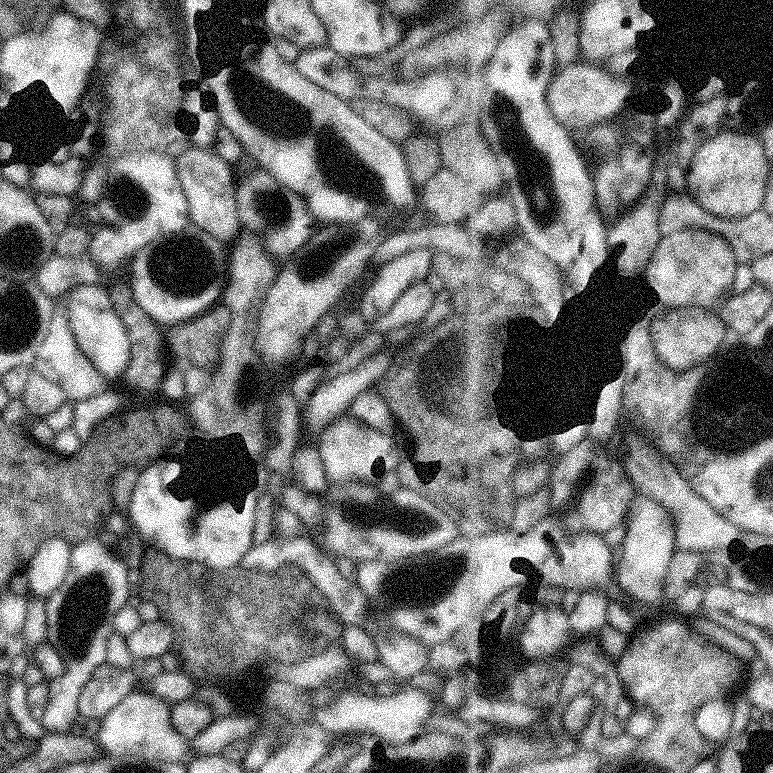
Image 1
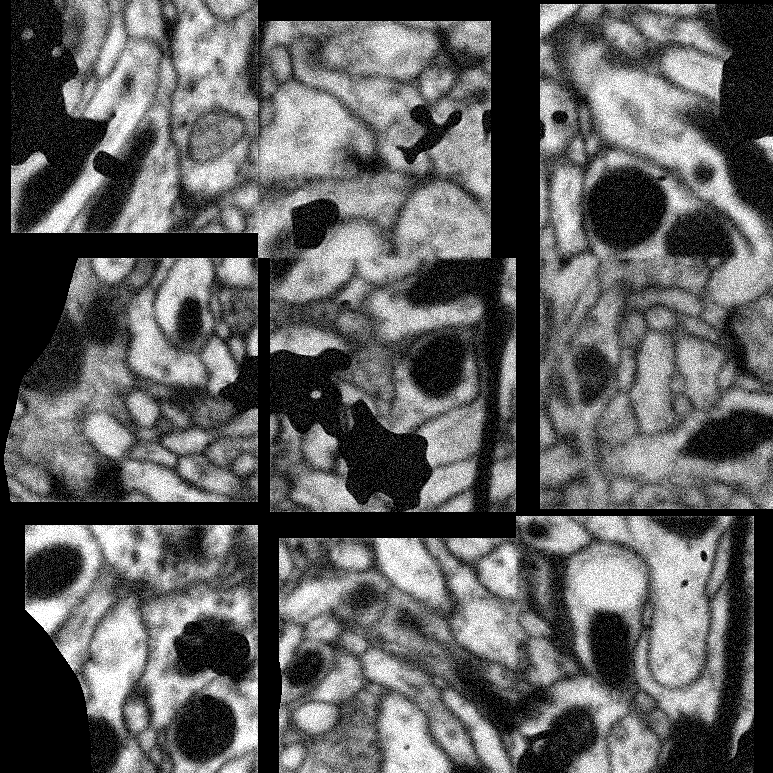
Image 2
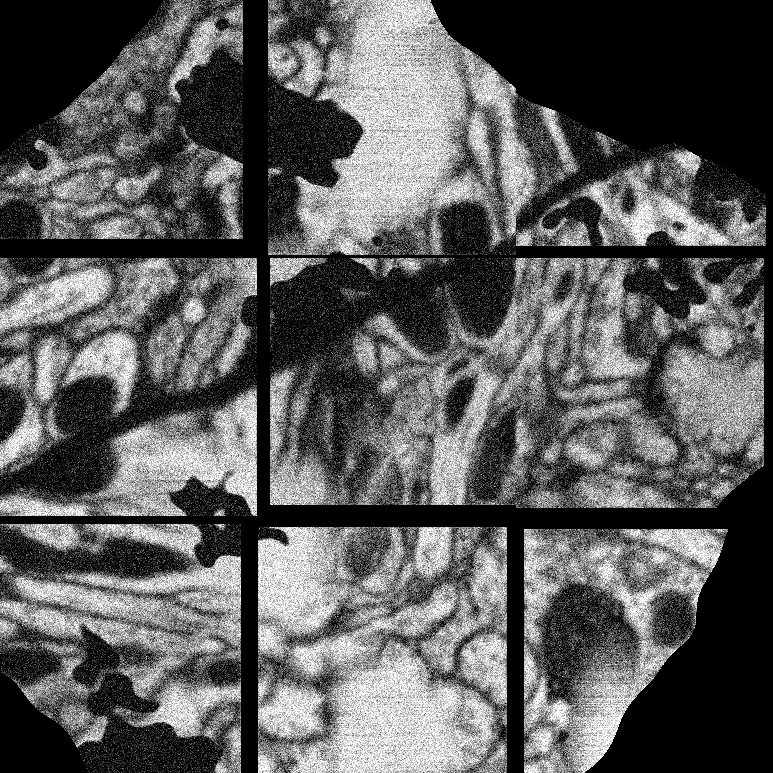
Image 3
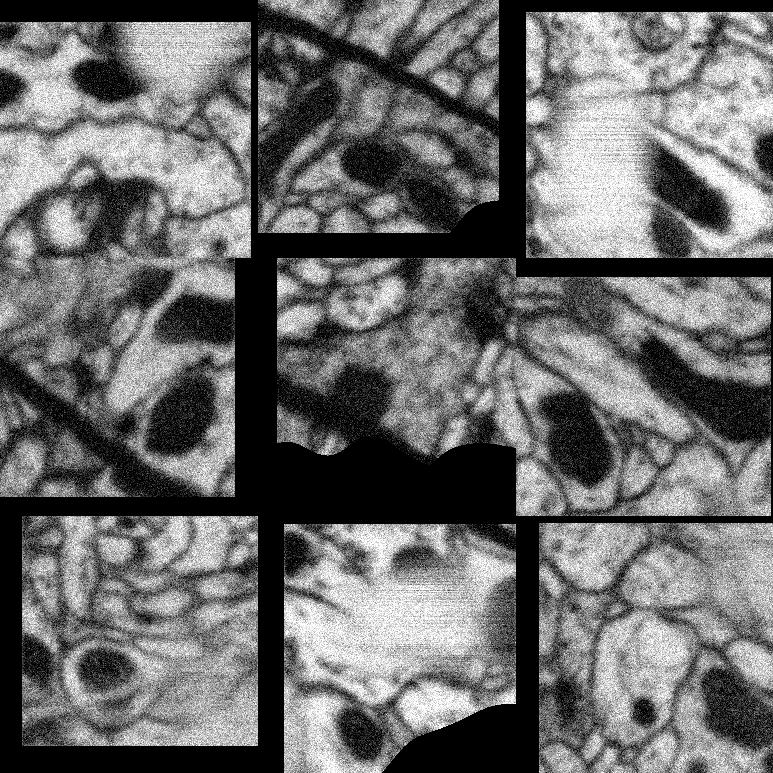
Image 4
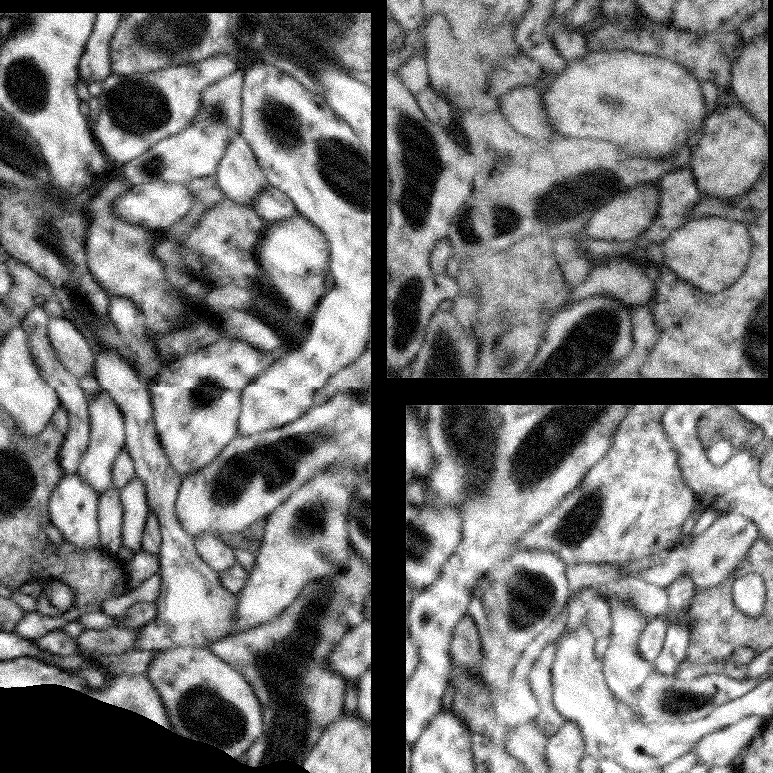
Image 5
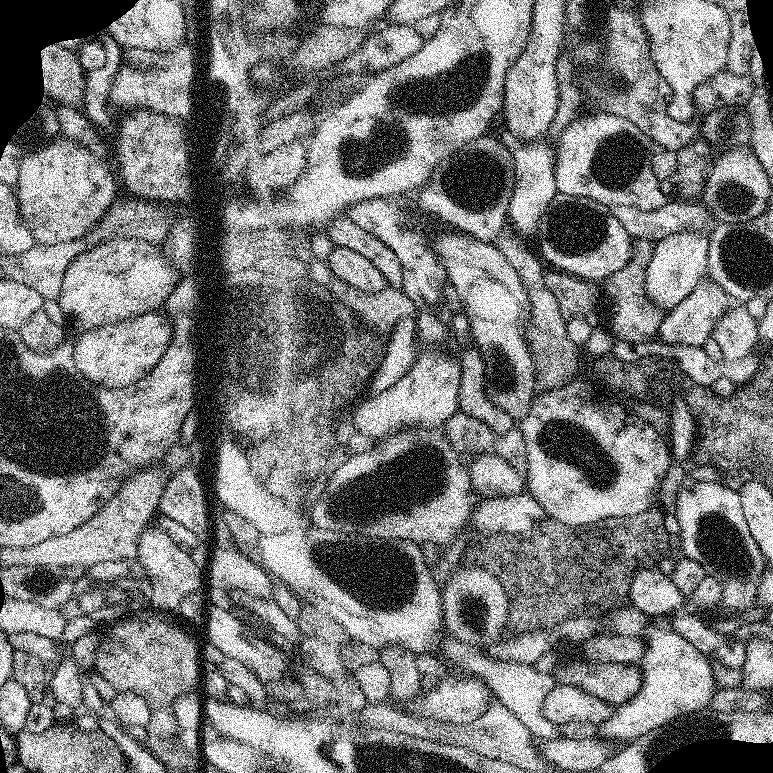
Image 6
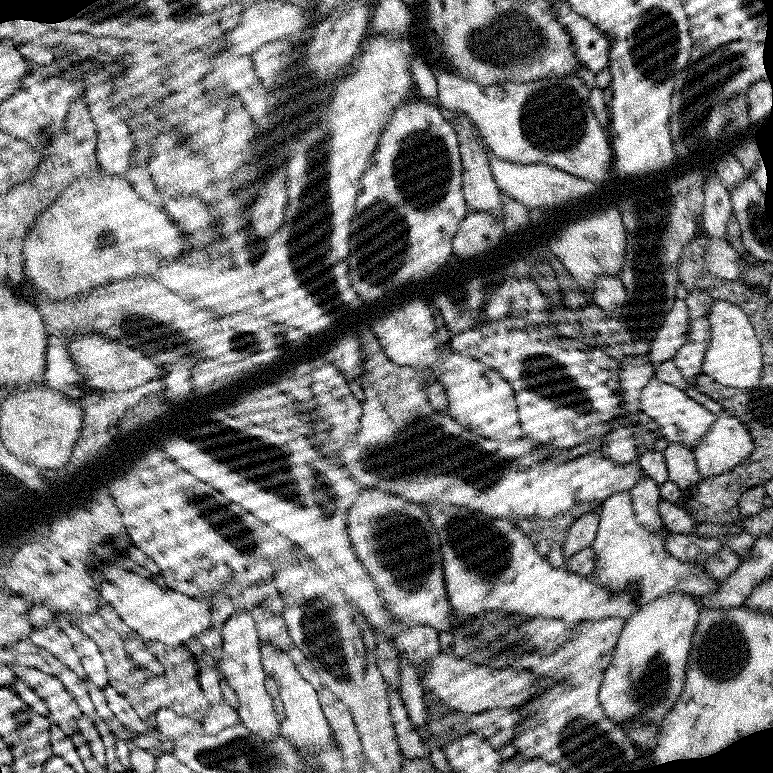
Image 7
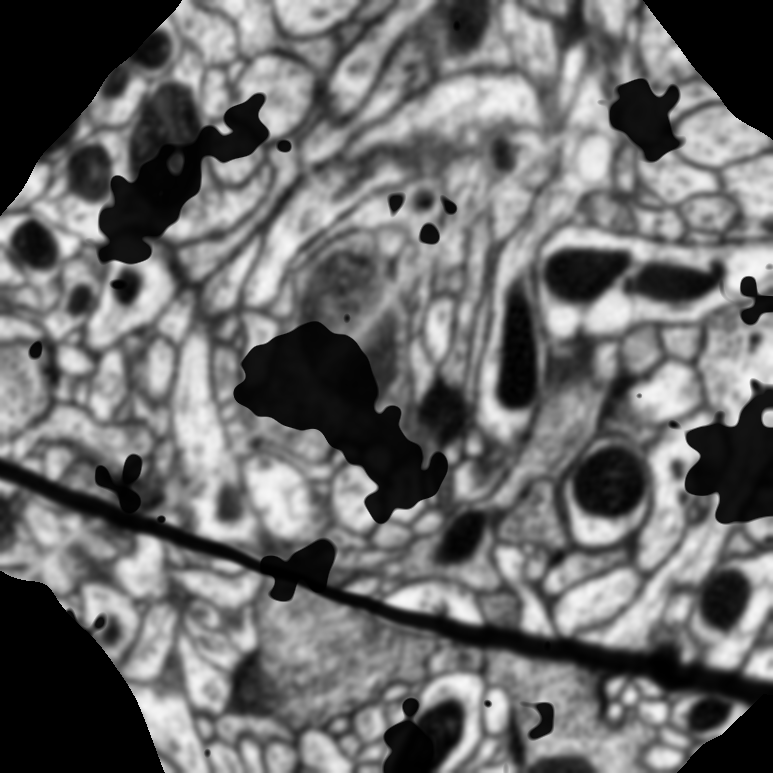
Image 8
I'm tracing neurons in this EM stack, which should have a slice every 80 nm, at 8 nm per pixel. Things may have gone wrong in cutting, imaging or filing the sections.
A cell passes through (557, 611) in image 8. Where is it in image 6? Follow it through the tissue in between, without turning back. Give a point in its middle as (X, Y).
(679, 262)

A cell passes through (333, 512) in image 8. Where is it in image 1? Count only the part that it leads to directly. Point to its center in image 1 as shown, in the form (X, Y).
(351, 452)

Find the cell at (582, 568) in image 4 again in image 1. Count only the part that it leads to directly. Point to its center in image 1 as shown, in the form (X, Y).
(730, 175)

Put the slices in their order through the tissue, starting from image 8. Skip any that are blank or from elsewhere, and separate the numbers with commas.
8, 1, 6, 3, 2, 7, 5, 4

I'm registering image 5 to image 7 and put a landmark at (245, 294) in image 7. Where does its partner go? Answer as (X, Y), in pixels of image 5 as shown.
(487, 169)

